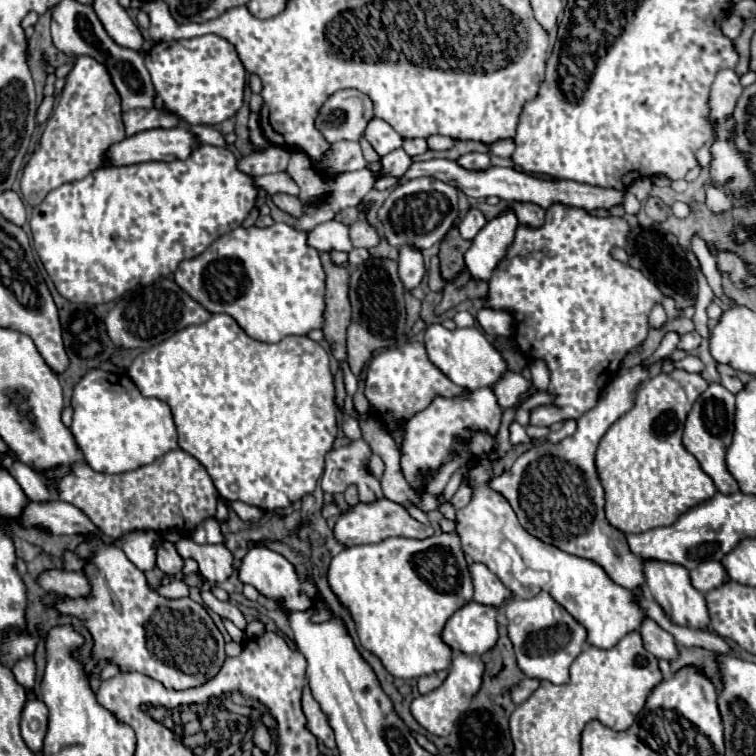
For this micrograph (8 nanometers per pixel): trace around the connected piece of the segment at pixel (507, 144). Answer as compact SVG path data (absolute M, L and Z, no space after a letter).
M503 139L503 141L493 143L493 155L511 155L513 151L515 151L513 139Z

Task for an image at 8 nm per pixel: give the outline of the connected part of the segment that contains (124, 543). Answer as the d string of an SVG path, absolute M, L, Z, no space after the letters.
M133 531L119 539L113 539L109 545L119 547L125 555L143 571L155 567L155 545L161 541L161 535L155 531Z

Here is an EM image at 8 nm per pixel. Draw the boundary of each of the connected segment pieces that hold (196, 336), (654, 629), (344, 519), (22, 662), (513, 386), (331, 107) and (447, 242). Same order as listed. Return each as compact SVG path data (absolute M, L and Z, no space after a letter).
M211 315L209 321L205 321L205 325L191 325L183 331L179 331L177 335L173 335L171 339L163 341L161 345L155 345L155 349L151 349L149 353L141 353L129 367L129 377L133 379L133 383L141 389L141 393L145 397L157 397L161 401L165 401L171 407L177 431L179 431L179 447L183 451L187 451L189 455L193 455L211 475L219 495L227 501L243 501L247 505L259 507L263 511L275 511L275 509L283 509L289 507L291 503L303 499L305 495L313 493L321 473L323 473L323 457L327 451L331 451L335 435L337 435L337 407L335 407L335 387L333 387L333 375L329 369L329 357L327 351L311 341L309 337L285 337L283 341L269 345L269 343L261 343L251 339L233 317L229 315Z
M647 619L643 623L643 631L639 629L639 633L643 635L643 645L649 653L653 653L657 659L665 659L665 661L675 661L677 659L677 643L673 639L671 633L667 633L665 629L661 629L653 619Z
M379 499L373 503L357 503L353 507L349 507L345 513L339 515L335 527L333 527L333 537L345 545L345 547L353 547L353 545L363 545L363 543L379 543L387 537L407 537L407 539L427 539L435 533L433 527L421 525L417 519L413 519L407 509L395 501L389 499Z
M23 657L19 661L15 661L13 665L13 673L17 677L17 681L27 689L27 699L33 699L33 683L35 683L35 663L33 657Z
M507 371L501 379L497 379L497 383L493 385L493 391L497 395L497 403L503 407L503 409L509 409L517 403L517 399L529 389L529 381L519 375L519 373L513 373L513 371Z
M343 89L333 93L323 107L317 113L315 127L321 131L321 135L331 143L331 141L341 141L341 139L351 139L359 141L363 137L363 131L367 127L367 121L373 117L373 103L367 95L355 91L355 89Z
M457 229L449 231L447 237L441 243L441 251L439 251L439 259L441 259L441 275L445 281L453 279L463 267L463 255L469 249L469 241L465 241Z

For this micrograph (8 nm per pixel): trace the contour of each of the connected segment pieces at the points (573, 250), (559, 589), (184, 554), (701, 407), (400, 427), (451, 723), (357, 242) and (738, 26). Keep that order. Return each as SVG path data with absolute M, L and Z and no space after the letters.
M553 203L547 209L545 223L539 229L519 225L521 245L517 245L515 231L515 239L507 249L507 255L489 279L489 293L483 299L483 307L509 311L517 321L515 341L521 355L545 361L551 373L547 393L553 395L553 401L549 407L537 407L531 411L531 425L549 427L557 421L577 419L585 411L593 409L601 391L617 375L623 357L647 337L649 311L663 299L663 293L641 271L611 257L613 247L625 247L631 231L631 225L619 227L619 223L621 219L617 217L591 217L583 209Z
M487 457L479 461L481 463L469 471L469 481L475 487L475 497L467 507L457 511L457 531L465 555L471 561L483 561L517 597L527 599L541 590L551 595L553 589L553 599L587 629L587 641L599 649L611 649L627 633L637 631L647 617L639 603L641 591L631 591L617 585L611 581L605 569L591 559L569 555L553 545L539 541L537 537L531 537L519 525L509 501L493 489L487 489L487 481L493 477L493 463Z
M191 539L175 543L181 559L193 559L209 583L223 583L233 573L233 555L225 545L199 545Z
M711 383L707 387L707 391L695 401L695 405L687 417L685 433L683 433L683 445L687 447L689 453L695 455L701 469L713 479L715 487L723 495L731 495L731 493L739 491L737 481L733 479L733 475L727 471L727 465L725 465L725 453L727 453L727 447L731 445L731 437L733 437L733 429L735 429L733 415L735 415L735 395L729 393L723 385Z
M417 341L405 343L395 349L385 349L375 355L365 379L365 397L371 405L371 415L381 423L383 431L387 431L395 439L399 449L403 445L405 421L427 409L435 397L459 397L467 393L469 389L455 385L429 361L423 343Z
M457 653L457 657L453 659L453 665L451 665L449 671L451 673L447 675L447 679L443 681L443 685L439 689L435 689L435 691L431 691L427 695L421 695L421 697L417 697L411 703L411 713L417 719L417 723L421 727L425 727L429 733L441 735L441 737L445 737L447 733L451 733L451 729L455 727L455 721L461 717L461 713L465 713L469 709L473 695L481 687L485 663L481 661L481 657Z
M359 217L351 225L351 243L353 243L353 247L369 249L369 247L379 243L379 235L377 235L377 231L363 217Z
M729 15L723 21L723 35L729 39L735 39L741 33L741 29L743 29L743 19L737 15Z

